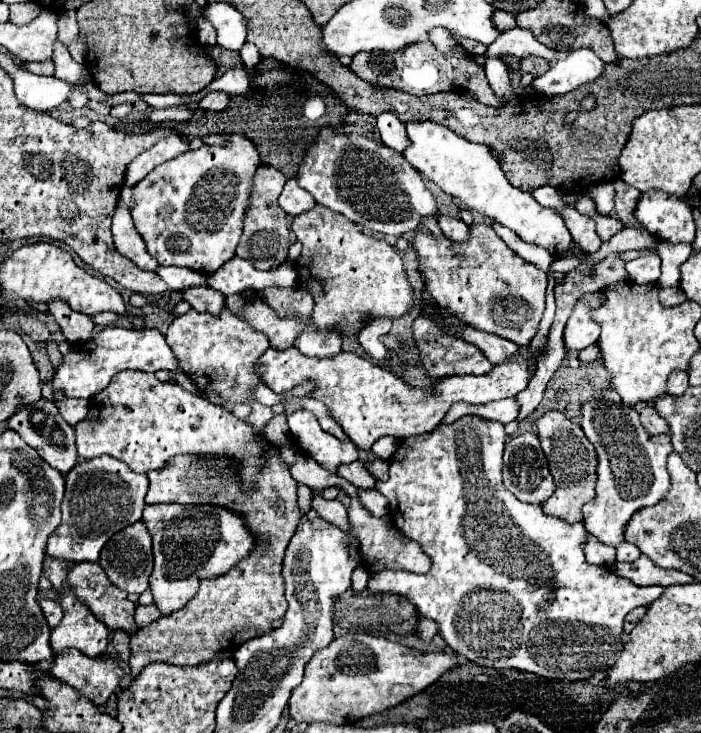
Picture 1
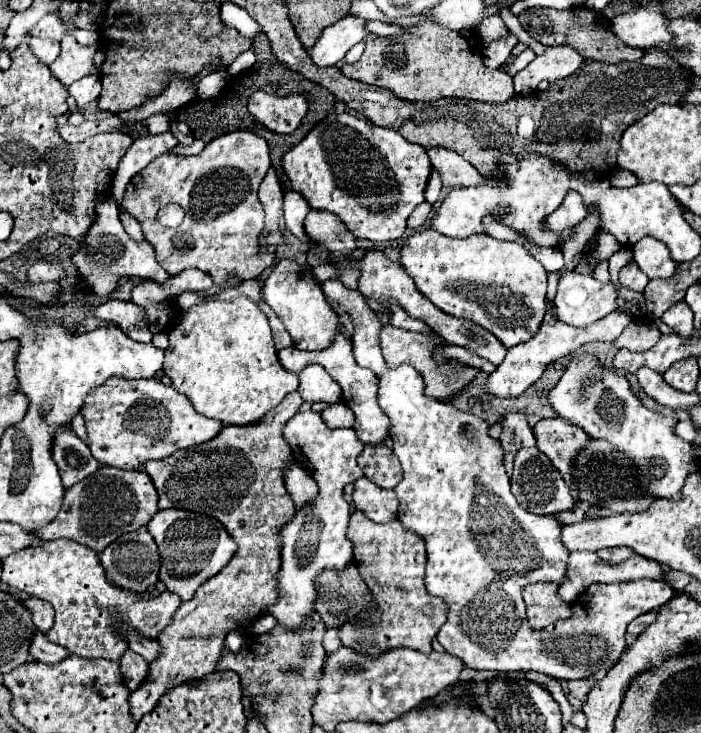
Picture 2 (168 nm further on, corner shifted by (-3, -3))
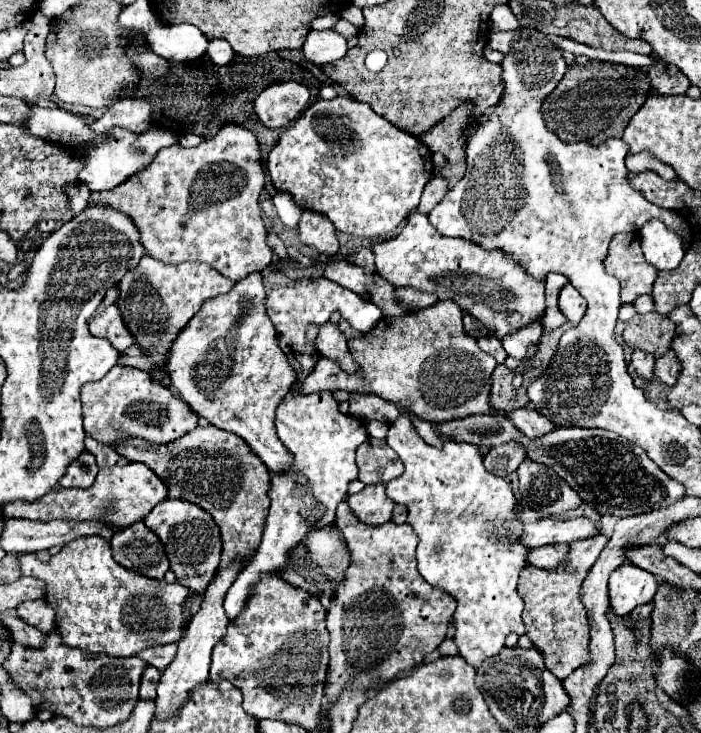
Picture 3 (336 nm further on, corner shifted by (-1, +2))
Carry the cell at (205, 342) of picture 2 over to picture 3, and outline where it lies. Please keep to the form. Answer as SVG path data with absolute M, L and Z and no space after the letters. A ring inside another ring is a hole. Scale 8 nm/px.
M252 273L252 277L234 283L234 287L226 295L206 299L200 311L174 339L168 351L166 371L170 375L170 385L190 405L194 413L204 417L214 427L242 437L272 473L282 475L288 473L288 469L292 469L294 455L288 449L284 449L284 443L276 435L274 411L284 401L284 395L292 389L296 381L296 371L288 363L284 351L278 347L276 329L272 327L272 321L266 315L264 301L266 291L262 287L260 273Z

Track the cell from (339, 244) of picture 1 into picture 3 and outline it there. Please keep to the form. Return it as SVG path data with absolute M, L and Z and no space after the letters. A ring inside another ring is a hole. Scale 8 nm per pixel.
M464 315L464 319L462 319L462 323L464 323L464 331L470 335L470 337L474 337L474 339L480 339L480 337L488 337L488 329L480 323L480 321L476 321L472 315Z

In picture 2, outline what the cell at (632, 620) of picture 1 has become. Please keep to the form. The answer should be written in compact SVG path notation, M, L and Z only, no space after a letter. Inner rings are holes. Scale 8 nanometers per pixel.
M646 612L646 614L640 614L638 618L634 618L630 624L628 624L628 632L630 634L634 634L634 636L638 636L638 634L642 634L652 622L656 620L656 612Z

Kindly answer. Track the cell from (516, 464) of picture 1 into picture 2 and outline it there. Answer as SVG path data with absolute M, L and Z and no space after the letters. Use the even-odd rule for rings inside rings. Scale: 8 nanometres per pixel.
M522 448L514 458L514 472L512 472L512 494L516 496L518 504L532 514L558 514L570 510L574 506L574 498L570 494L568 484L560 476L560 472L552 466L552 462L538 450L538 448Z

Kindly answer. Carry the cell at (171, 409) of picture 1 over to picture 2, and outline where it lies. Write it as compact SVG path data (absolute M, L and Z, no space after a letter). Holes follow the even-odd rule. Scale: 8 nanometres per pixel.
M112 376L84 398L80 412L86 422L92 456L102 466L116 466L122 470L136 470L148 460L170 456L178 448L192 448L208 442L222 428L218 420L202 418L182 394L162 384L158 378L130 380Z

